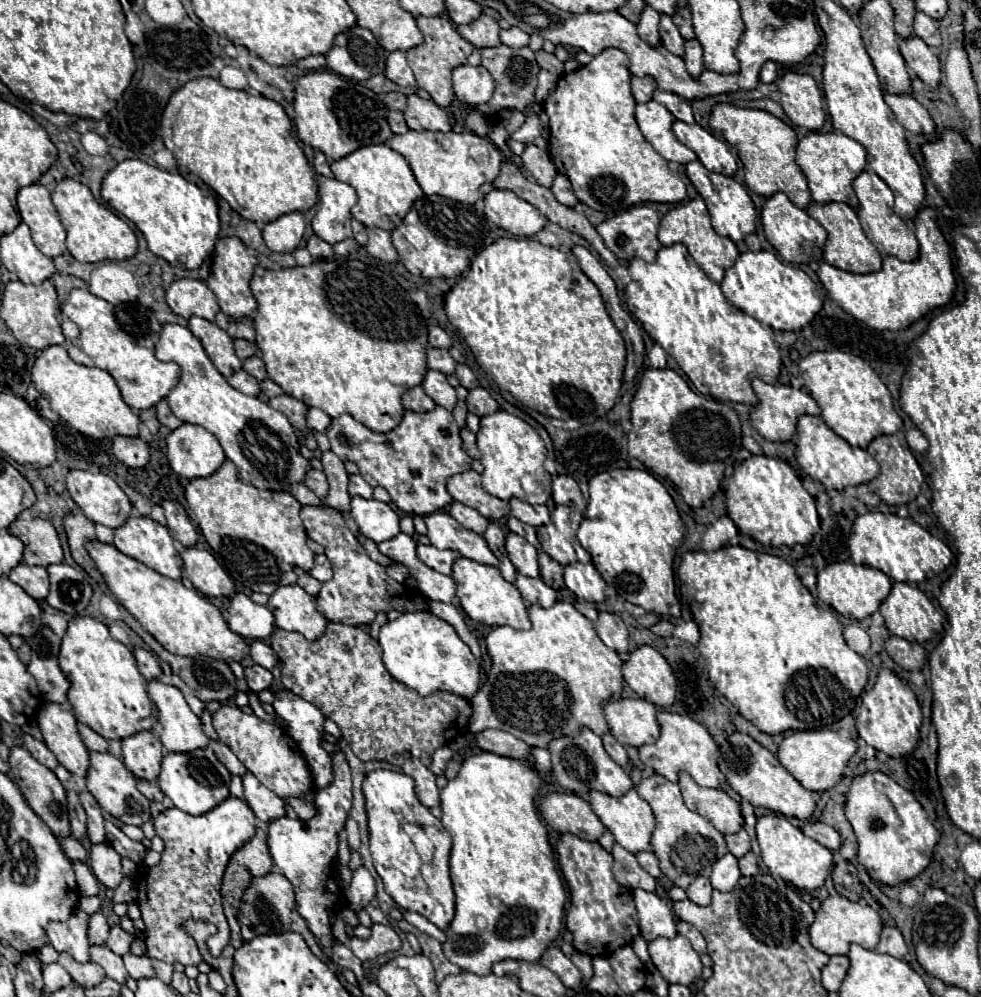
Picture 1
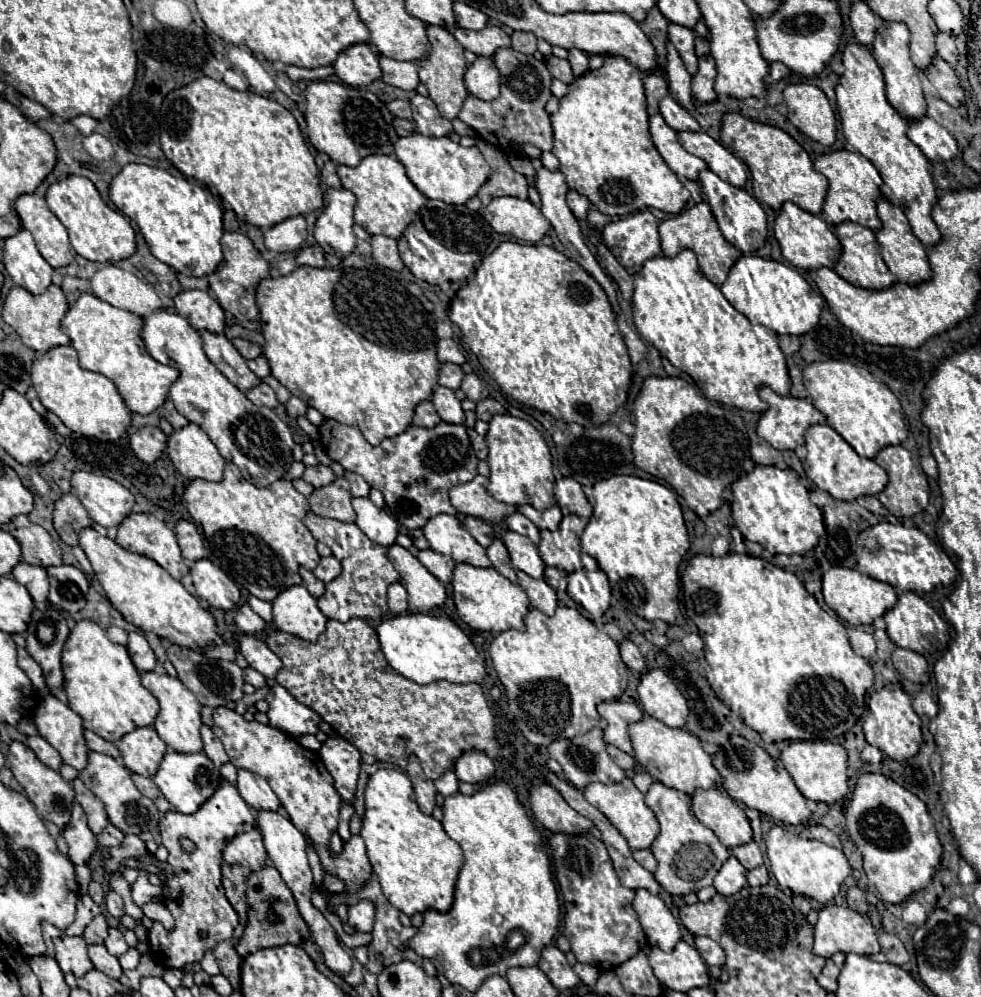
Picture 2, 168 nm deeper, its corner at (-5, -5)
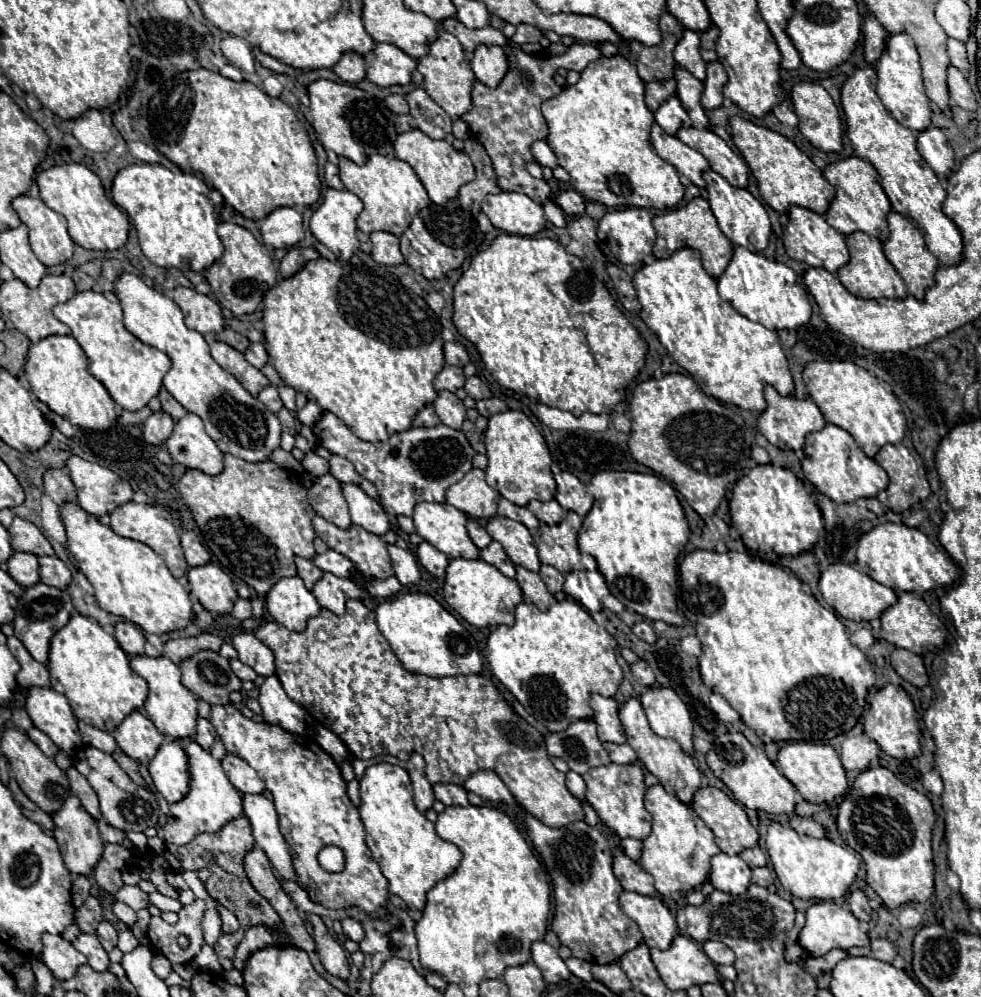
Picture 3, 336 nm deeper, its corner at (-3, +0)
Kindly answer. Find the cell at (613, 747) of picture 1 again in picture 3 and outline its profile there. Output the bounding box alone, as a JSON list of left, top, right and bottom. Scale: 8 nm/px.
[603,742,637,764]

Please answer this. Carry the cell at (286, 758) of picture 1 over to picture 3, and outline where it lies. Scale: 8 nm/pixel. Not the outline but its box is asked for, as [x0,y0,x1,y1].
[211,704,389,916]

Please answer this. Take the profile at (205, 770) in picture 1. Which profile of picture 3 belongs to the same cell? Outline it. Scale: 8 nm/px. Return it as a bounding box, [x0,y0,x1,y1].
[147,740,189,804]

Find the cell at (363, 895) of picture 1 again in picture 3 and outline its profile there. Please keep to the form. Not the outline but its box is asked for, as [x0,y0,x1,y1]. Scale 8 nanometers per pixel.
[343,918,365,942]

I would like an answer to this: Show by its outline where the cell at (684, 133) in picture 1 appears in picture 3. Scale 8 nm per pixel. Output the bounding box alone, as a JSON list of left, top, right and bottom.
[677,128,747,188]

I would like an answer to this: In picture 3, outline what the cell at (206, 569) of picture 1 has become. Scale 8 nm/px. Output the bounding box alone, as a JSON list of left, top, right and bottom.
[187,562,237,614]

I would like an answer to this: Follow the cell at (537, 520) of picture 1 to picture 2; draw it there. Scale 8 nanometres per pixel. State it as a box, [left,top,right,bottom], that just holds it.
[517,505,561,531]

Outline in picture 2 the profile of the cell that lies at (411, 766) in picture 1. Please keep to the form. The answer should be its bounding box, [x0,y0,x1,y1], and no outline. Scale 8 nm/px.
[407,757,437,815]

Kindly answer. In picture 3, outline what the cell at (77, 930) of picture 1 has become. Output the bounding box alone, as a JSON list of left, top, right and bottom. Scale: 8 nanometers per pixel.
[41,934,87,980]

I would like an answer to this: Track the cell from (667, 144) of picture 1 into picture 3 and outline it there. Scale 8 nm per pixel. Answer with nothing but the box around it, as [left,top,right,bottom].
[651,122,709,188]

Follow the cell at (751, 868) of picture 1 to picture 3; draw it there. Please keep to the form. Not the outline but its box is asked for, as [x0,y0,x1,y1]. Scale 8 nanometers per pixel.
[751,868,773,886]

